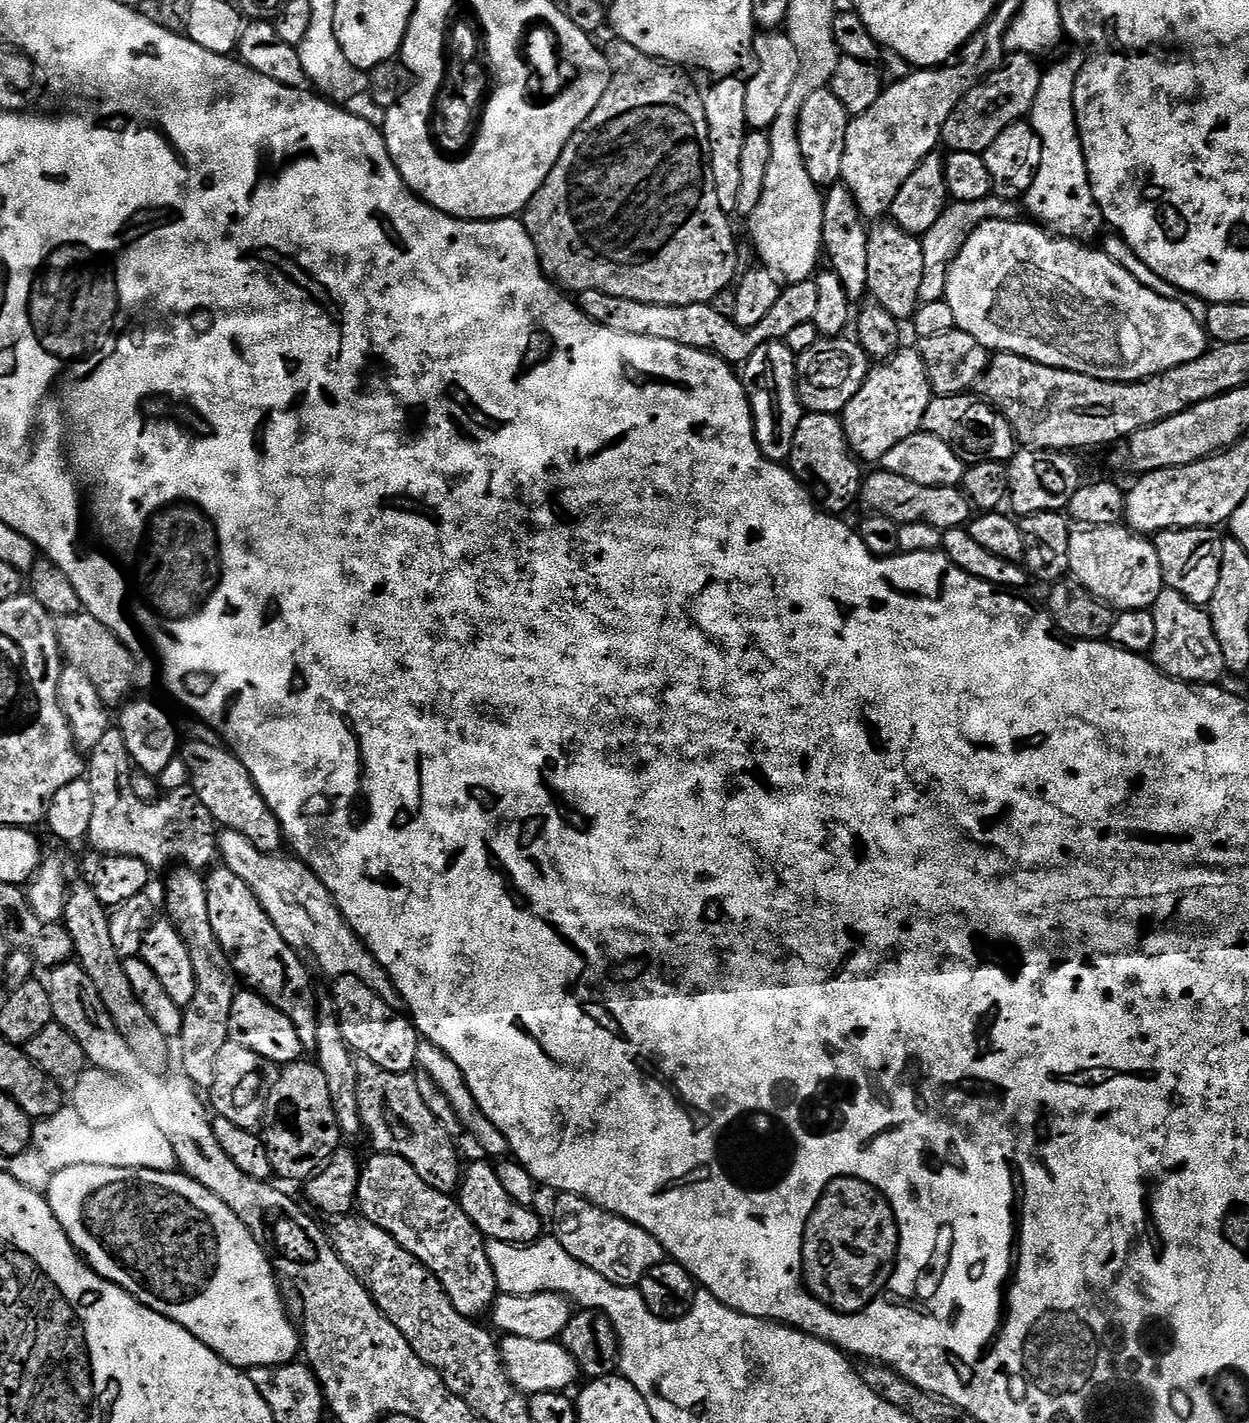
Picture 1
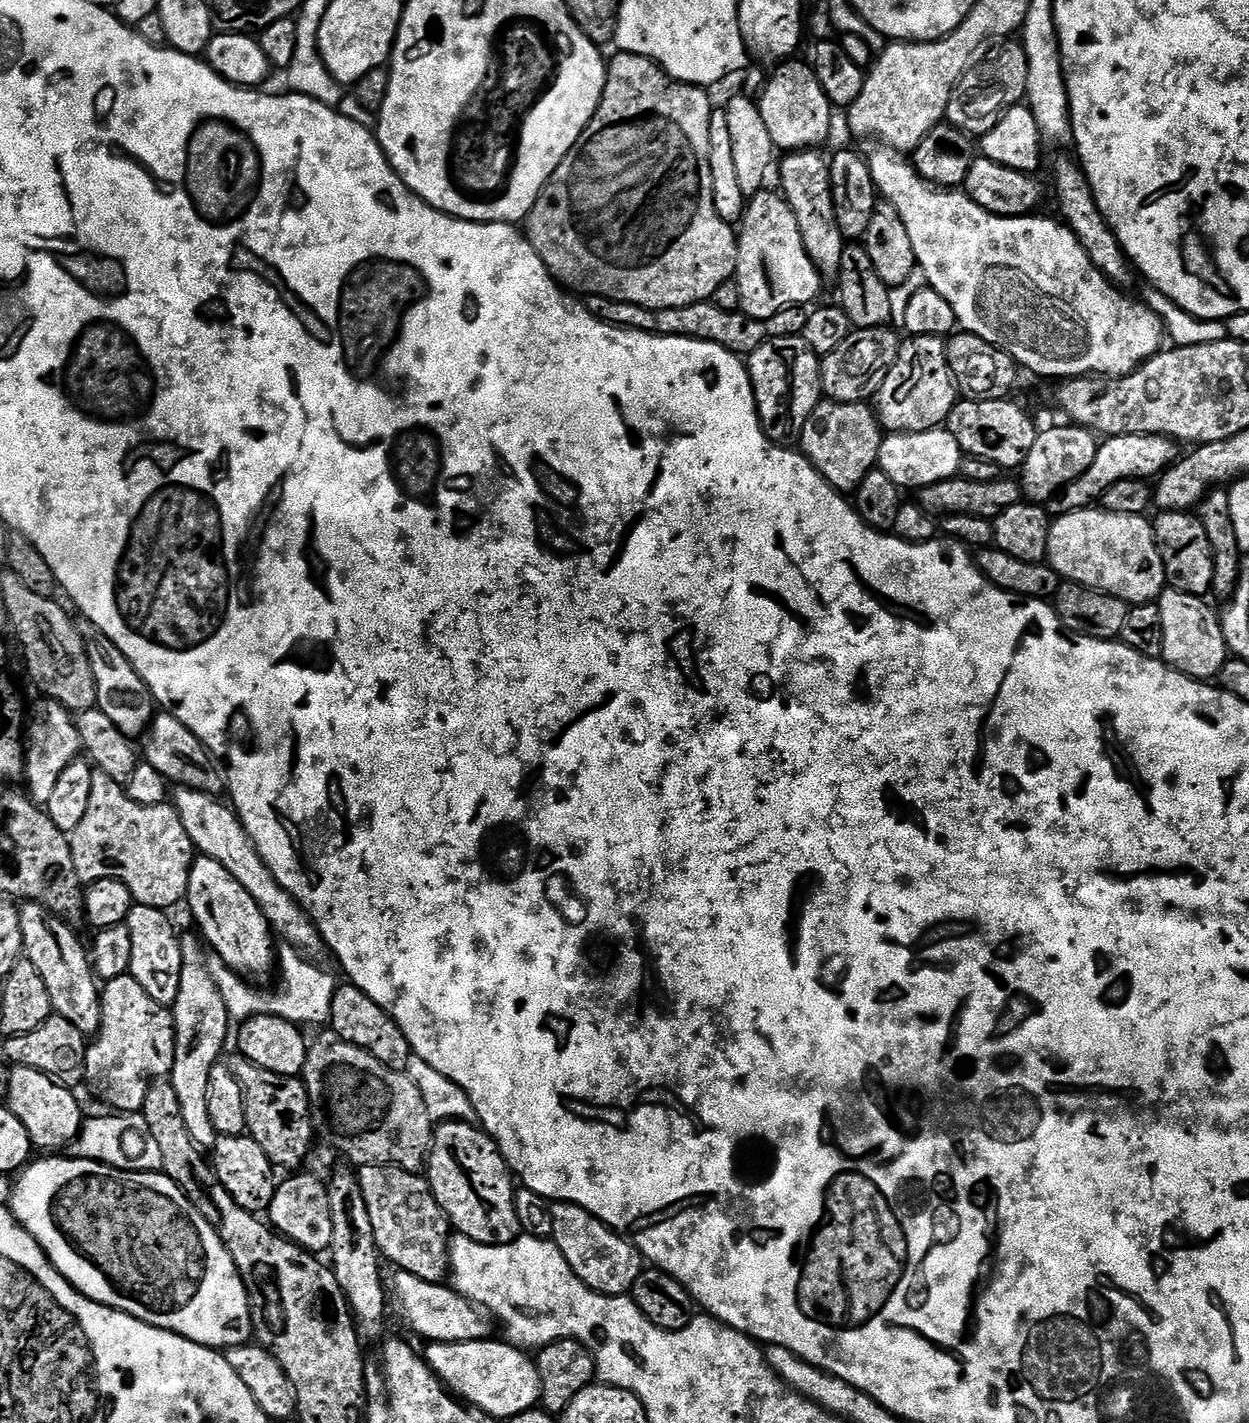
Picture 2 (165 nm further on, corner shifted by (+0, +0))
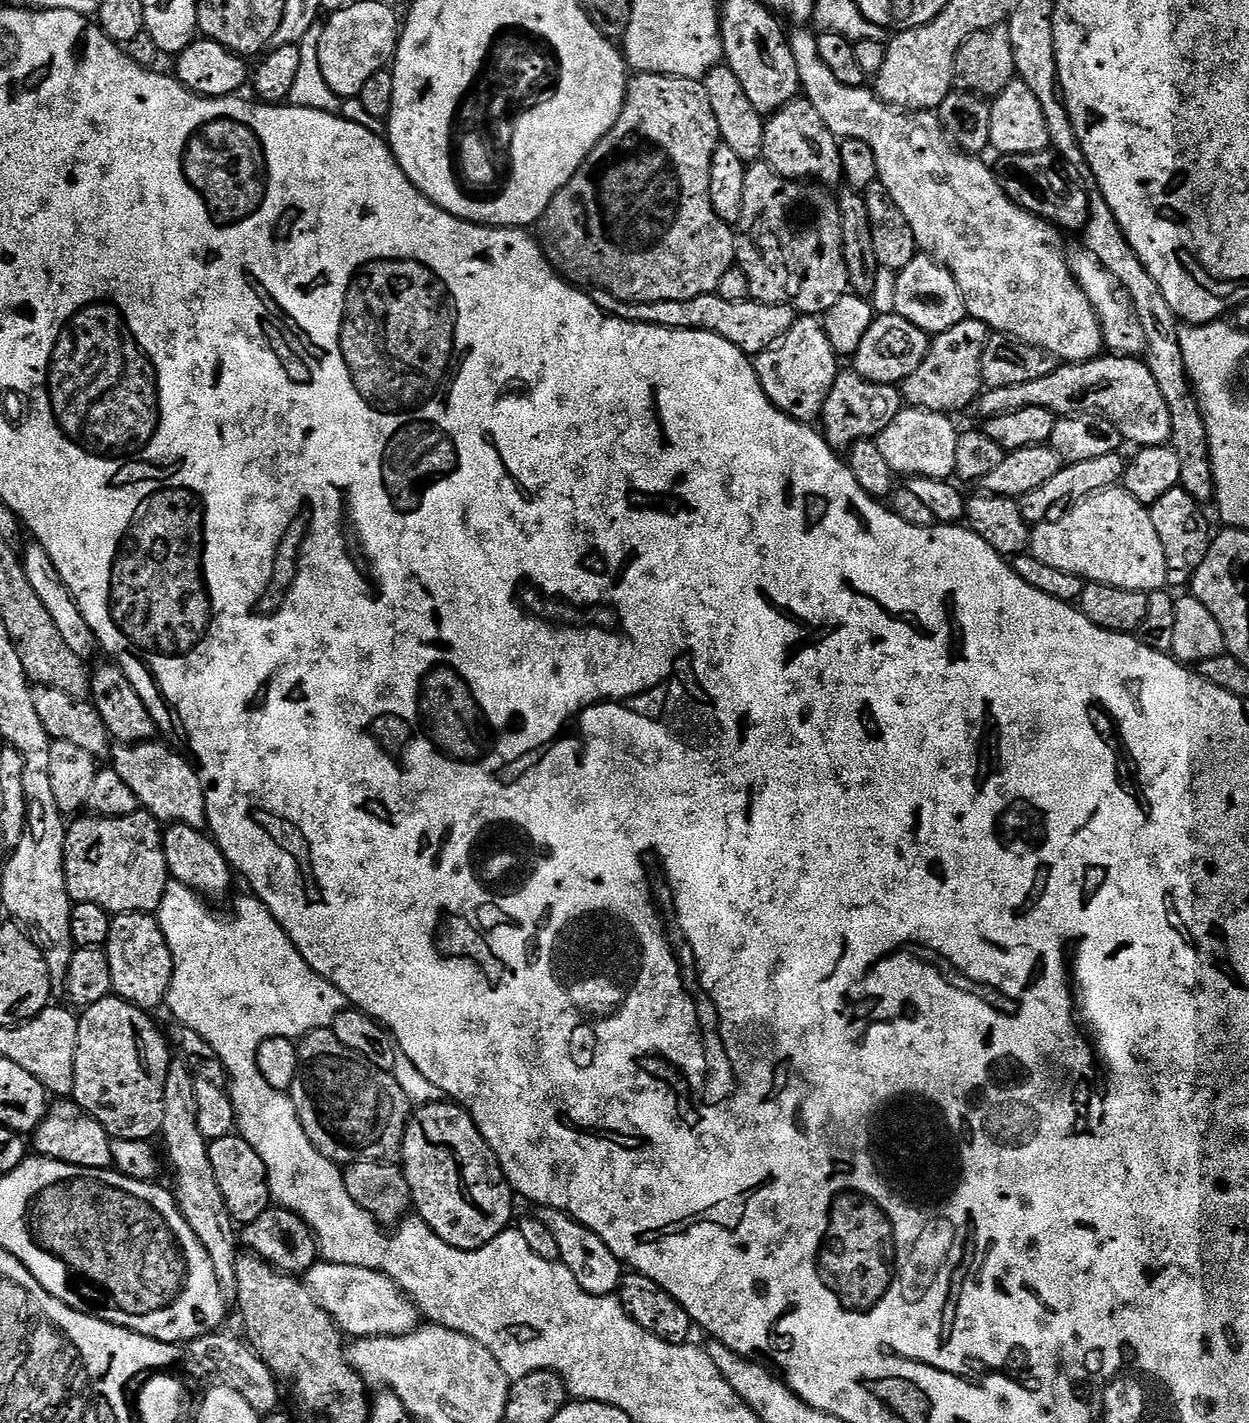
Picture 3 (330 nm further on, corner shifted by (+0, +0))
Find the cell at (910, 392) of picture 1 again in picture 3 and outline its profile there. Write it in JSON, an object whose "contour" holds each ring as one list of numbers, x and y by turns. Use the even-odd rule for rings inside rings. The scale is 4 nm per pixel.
{"contour":[[971,318,939,333,931,341,922,366,918,366,918,370,904,380,902,395,905,405,945,414,960,412,963,408,971,409,982,391,982,354,989,335,990,329,982,321]]}

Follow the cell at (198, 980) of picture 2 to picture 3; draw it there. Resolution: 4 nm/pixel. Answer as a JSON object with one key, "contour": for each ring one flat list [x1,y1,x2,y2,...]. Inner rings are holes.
{"contour":[[174,1062,168,1067,160,1130,164,1148,168,1151,168,1160,172,1163,172,1172,176,1175,176,1188,174,1187,176,1204,180,1208,180,1213,186,1218,190,1230,194,1230,198,1242,202,1242,225,1297,232,1298,236,1294,238,1228,226,1210,222,1190,218,1190,218,1182,214,1178,214,1166,210,1166,208,1157,209,1141,205,1140,198,1130,197,1114,196,1080,183,1063]]}

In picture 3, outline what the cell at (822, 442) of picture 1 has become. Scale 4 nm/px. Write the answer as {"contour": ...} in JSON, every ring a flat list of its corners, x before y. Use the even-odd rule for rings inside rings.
{"contour":[[855,370,837,371,836,381,826,398,824,412,820,415,819,423,824,424,822,435,831,448,837,450,851,449,853,444,863,440,875,440,898,418,905,407,901,389,894,384,875,384,862,378]]}

